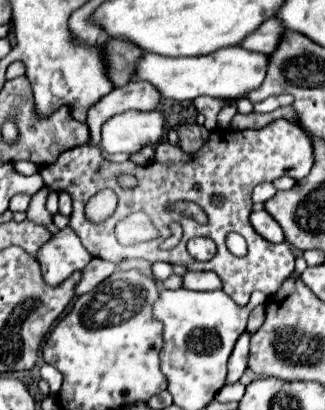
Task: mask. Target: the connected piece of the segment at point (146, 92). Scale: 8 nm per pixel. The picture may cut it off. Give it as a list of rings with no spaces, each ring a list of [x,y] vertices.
[[[130,80],[130,84],[124,84],[120,88],[114,88],[110,94],[106,94],[100,102],[96,102],[88,110],[88,126],[90,129],[90,142],[92,146],[101,146],[102,124],[118,116],[126,110],[156,110],[162,102],[162,96],[158,88],[152,88],[152,84],[144,80]]]

